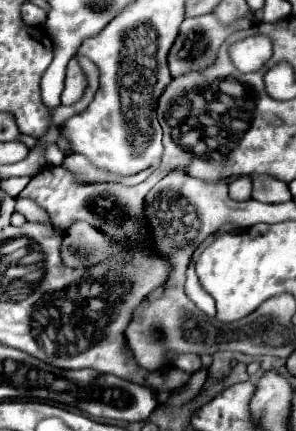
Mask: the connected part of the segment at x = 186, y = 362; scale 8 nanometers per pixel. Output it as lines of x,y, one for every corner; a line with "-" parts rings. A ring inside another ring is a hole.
186,355
186,357
174,357
174,361
170,361
170,365
176,365
188,373
194,373
200,369
200,357
198,355

